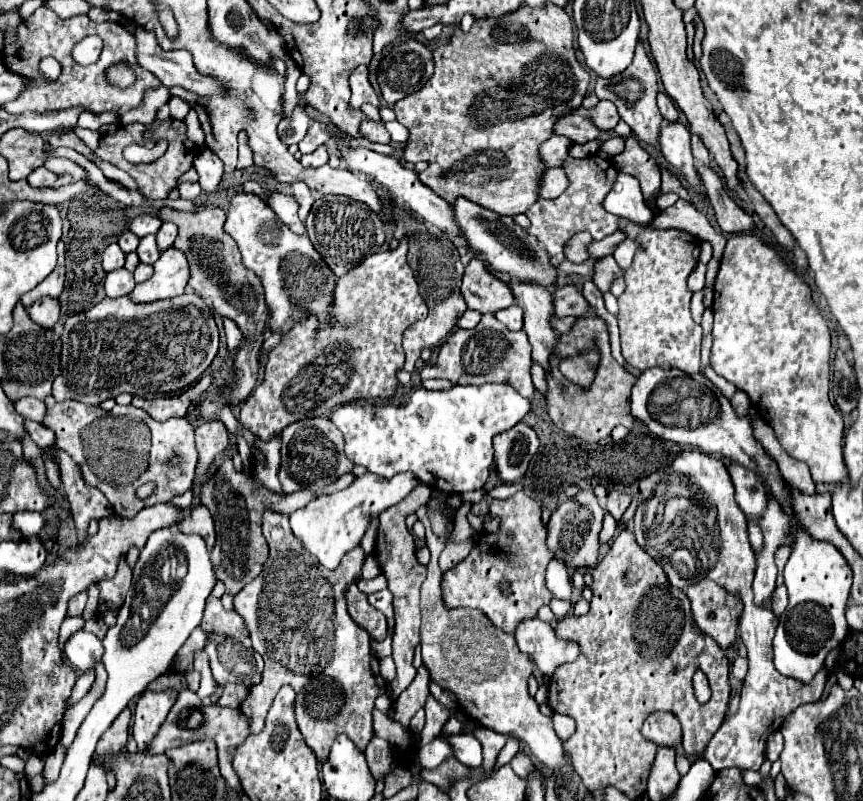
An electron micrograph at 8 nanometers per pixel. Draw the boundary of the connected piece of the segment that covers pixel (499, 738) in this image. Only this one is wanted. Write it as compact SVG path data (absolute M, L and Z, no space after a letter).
M477 729L477 737L483 745L483 771L485 773L491 773L491 769L495 767L495 761L497 761L497 755L499 751L503 749L503 745L507 743L507 737L501 735L501 733L495 733L495 731L489 731L489 729Z

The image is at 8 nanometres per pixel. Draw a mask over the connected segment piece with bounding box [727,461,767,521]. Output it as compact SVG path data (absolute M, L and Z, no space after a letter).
M733 461L727 463L727 471L735 485L735 499L741 507L741 511L751 521L759 521L761 513L765 513L765 509L767 509L767 495L763 491L761 481L757 479L757 475L751 469L737 465Z

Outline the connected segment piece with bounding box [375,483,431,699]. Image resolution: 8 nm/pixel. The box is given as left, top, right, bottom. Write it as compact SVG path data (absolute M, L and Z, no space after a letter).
M419 485L417 491L413 491L413 499L401 501L399 505L393 505L381 515L381 531L377 535L375 543L375 557L381 563L381 571L387 579L387 587L393 593L393 611L395 611L395 631L393 631L393 661L397 667L395 679L389 683L389 693L393 699L399 697L401 691L405 691L411 681L417 675L417 669L413 667L413 649L419 643L419 625L421 625L421 615L419 615L419 589L421 583L425 581L425 567L415 559L415 539L411 531L405 525L405 515L415 513L419 505L423 505L431 497L429 485Z

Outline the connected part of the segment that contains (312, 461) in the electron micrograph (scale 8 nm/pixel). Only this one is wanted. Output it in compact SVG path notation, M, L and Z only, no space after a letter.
M313 417L287 425L281 431L281 471L279 481L285 493L299 489L321 489L339 475L353 469L353 463L343 453L341 431L327 417Z

